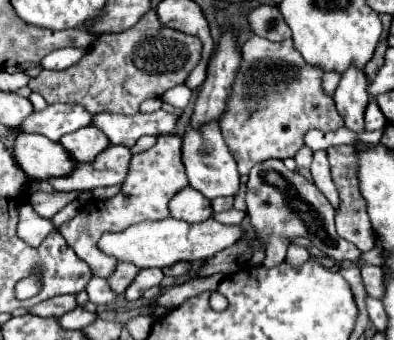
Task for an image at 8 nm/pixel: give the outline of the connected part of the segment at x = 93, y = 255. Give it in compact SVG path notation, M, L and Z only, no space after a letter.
M160 135L152 149L132 157L130 173L128 173L126 181L122 183L118 195L114 195L112 199L106 199L106 201L100 201L100 199L88 201L86 205L82 205L78 215L72 221L62 223L58 227L58 231L62 233L66 243L78 253L78 257L88 263L92 273L106 279L114 271L116 263L112 257L106 257L96 247L102 233L122 231L122 229L142 223L146 219L158 221L158 219L168 217L170 215L168 201L186 185L188 185L188 179L186 179L184 165L182 165L182 139L178 135Z

